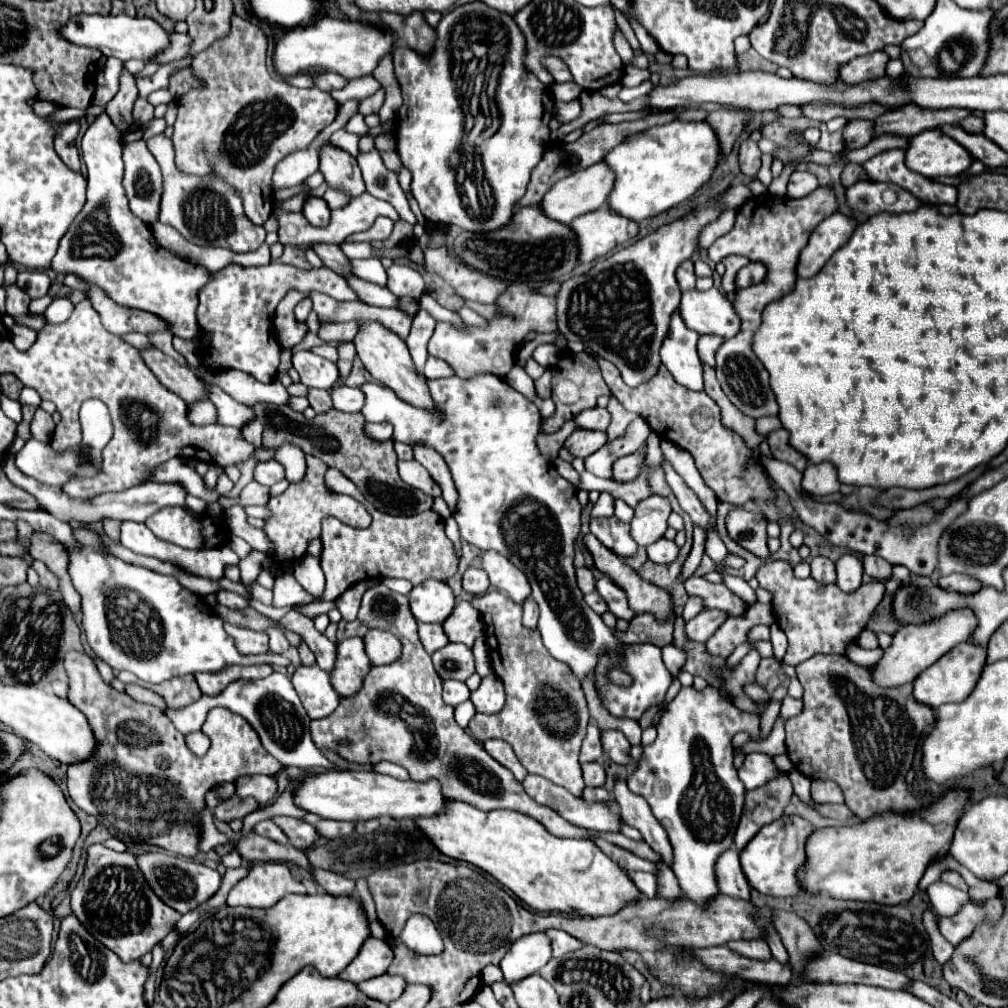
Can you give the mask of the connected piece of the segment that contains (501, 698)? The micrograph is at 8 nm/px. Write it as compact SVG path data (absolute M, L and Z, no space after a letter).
M488 674L486 678L482 678L482 684L478 686L478 690L472 692L470 700L474 702L476 712L496 714L506 704L506 692L504 692L502 680L496 674Z

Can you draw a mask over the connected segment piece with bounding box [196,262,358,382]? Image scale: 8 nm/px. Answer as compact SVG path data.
M270 262L268 266L256 268L228 264L214 272L214 282L208 282L198 294L198 324L204 332L214 334L212 344L204 348L204 366L234 368L252 374L260 382L272 382L276 378L282 352L274 334L274 312L278 302L290 290L298 290L304 296L310 296L310 292L322 292L334 300L358 300L358 294L350 288L350 284L326 266L304 270L284 262Z

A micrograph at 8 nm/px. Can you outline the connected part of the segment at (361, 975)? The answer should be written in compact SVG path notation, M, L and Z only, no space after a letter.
M370 936L362 944L358 956L348 964L346 970L342 970L338 974L338 978L346 980L346 982L360 984L362 980L370 980L370 978L386 974L390 962L392 962L392 948L390 948L390 944Z

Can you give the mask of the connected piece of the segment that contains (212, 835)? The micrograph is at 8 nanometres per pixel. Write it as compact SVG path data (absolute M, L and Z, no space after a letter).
M206 808L200 816L200 828L202 828L202 842L200 842L200 850L212 850L214 846L218 844L224 844L226 842L226 836L220 834L216 828L214 828L214 822L212 822L212 810Z

